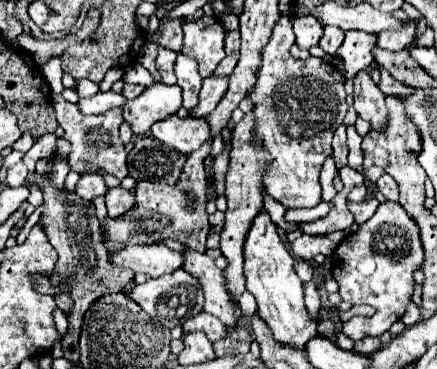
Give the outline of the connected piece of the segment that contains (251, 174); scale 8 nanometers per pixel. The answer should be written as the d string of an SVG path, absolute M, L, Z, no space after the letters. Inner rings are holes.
M245 113L245 117L235 125L233 129L233 151L231 151L231 165L227 171L227 211L225 211L225 225L221 231L221 243L219 249L223 257L227 259L227 267L223 269L227 289L233 297L233 303L239 305L239 297L245 293L245 275L243 275L243 245L245 237L253 225L253 219L263 209L263 197L261 197L261 173L265 165L265 153L257 153L253 145L249 145L249 133L253 133L253 113Z

